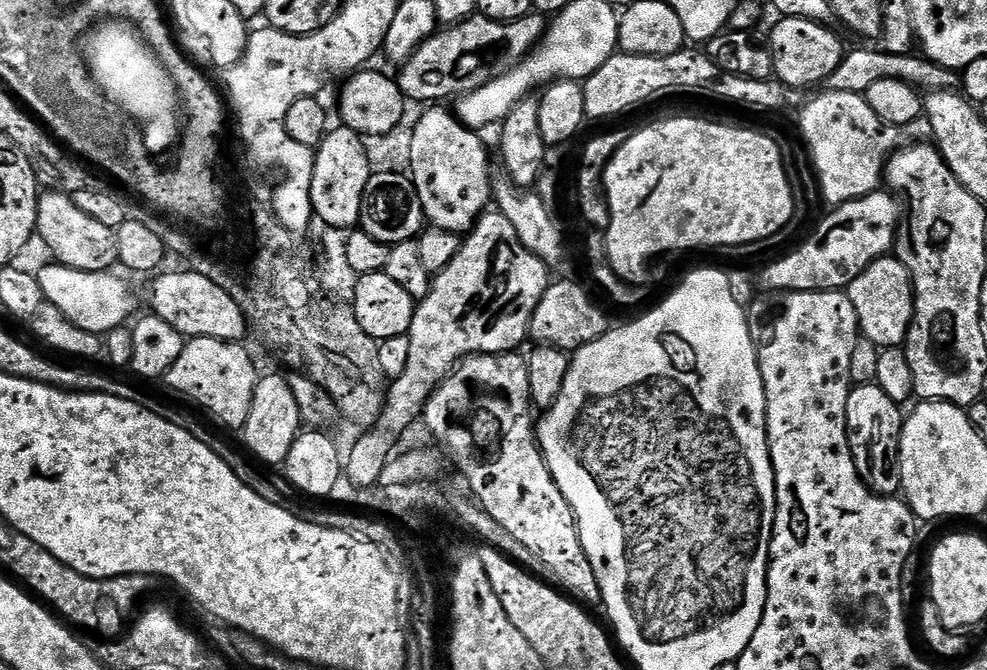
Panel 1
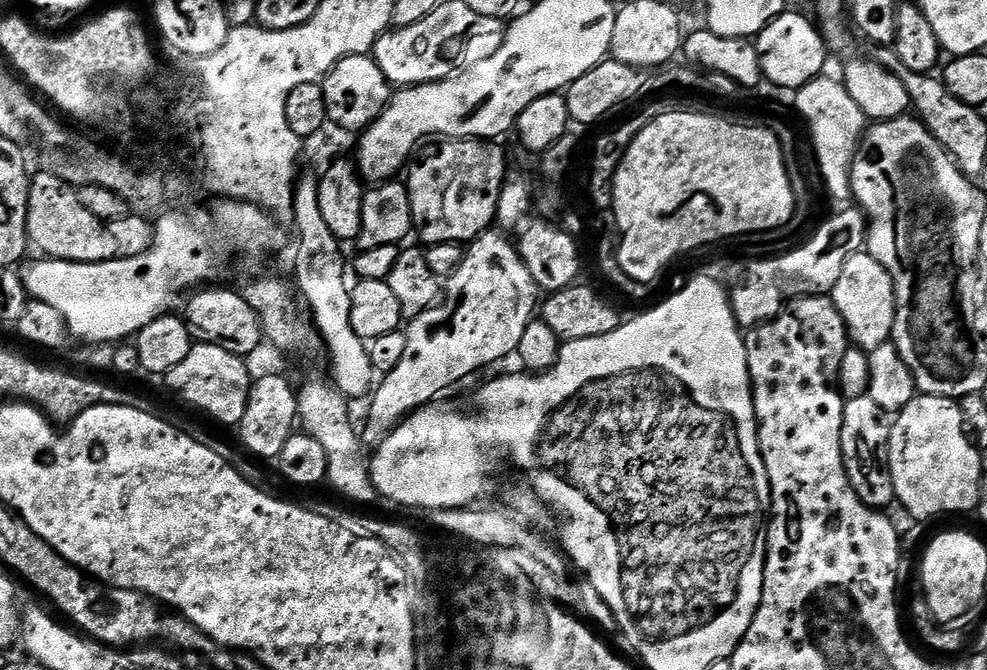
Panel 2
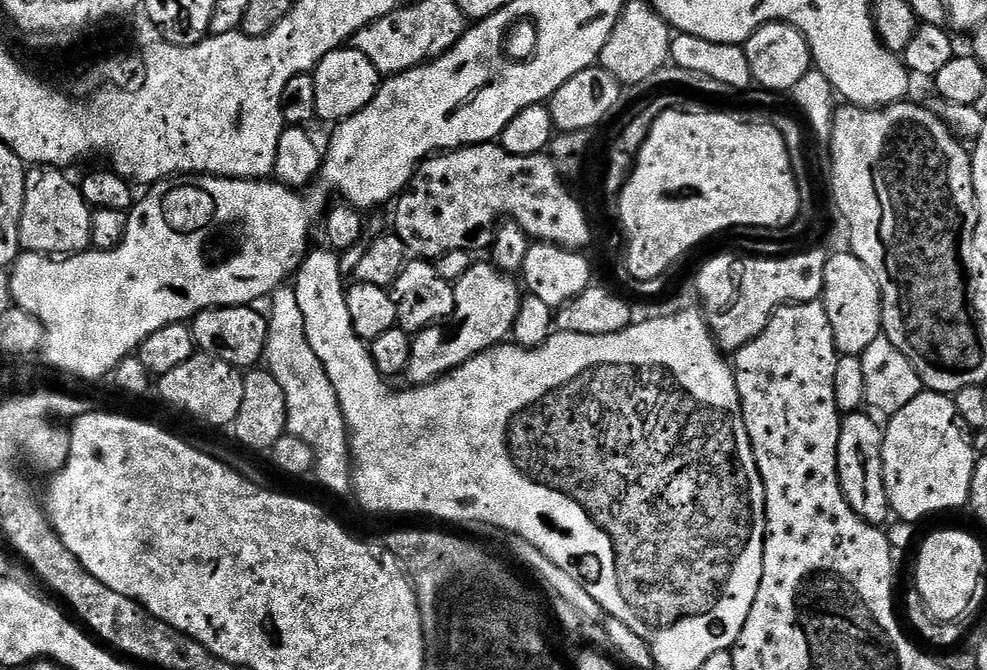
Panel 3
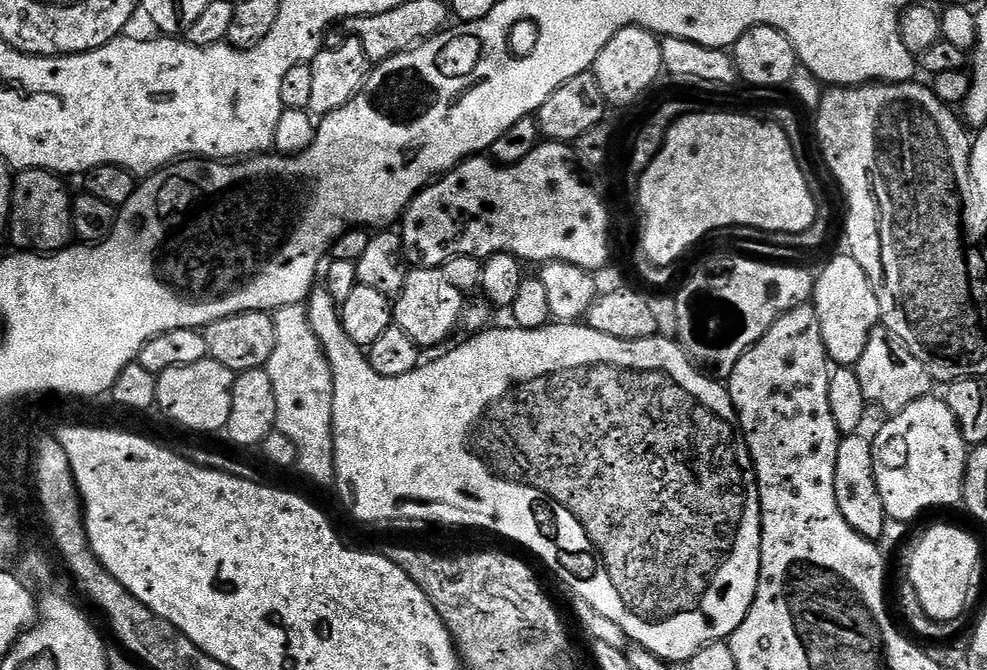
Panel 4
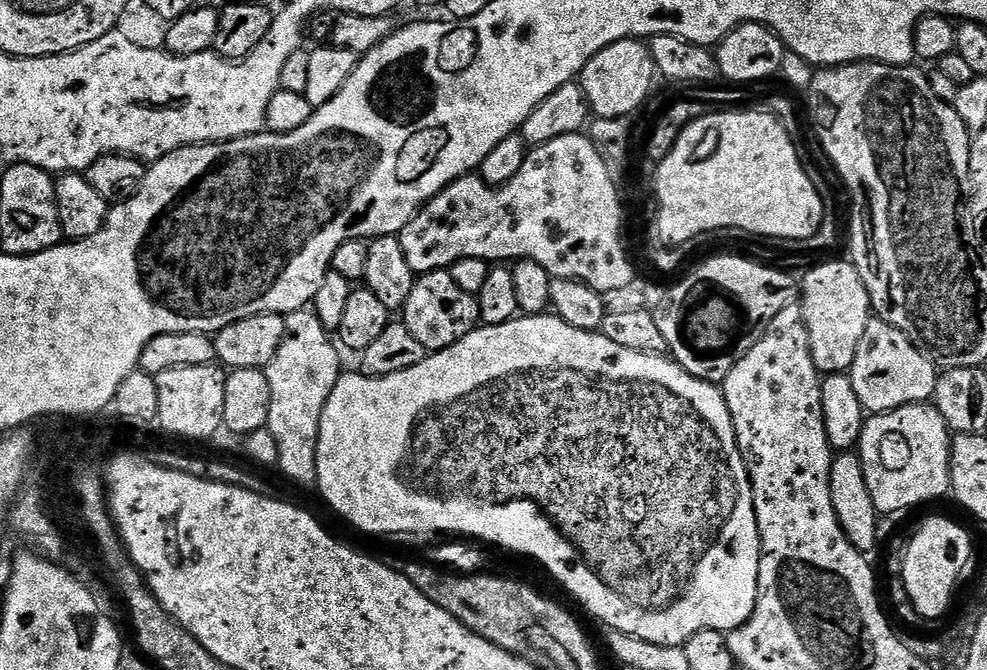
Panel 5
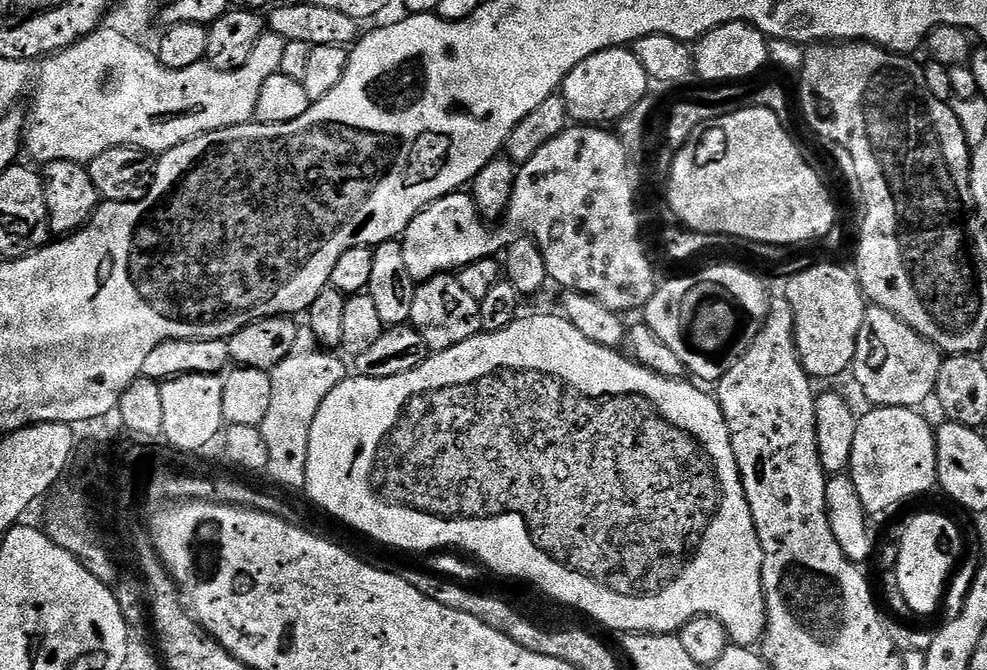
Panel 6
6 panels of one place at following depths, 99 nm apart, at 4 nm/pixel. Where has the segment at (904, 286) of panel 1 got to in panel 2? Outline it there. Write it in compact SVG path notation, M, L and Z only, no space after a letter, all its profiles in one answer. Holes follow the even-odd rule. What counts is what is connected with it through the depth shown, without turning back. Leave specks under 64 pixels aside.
M866 250L855 252L846 260L846 266L842 266L842 272L838 274L838 282L832 288L830 299L838 314L842 314L849 341L855 347L870 353L892 340L896 313L894 282L886 266L882 266L882 262L878 262Z

